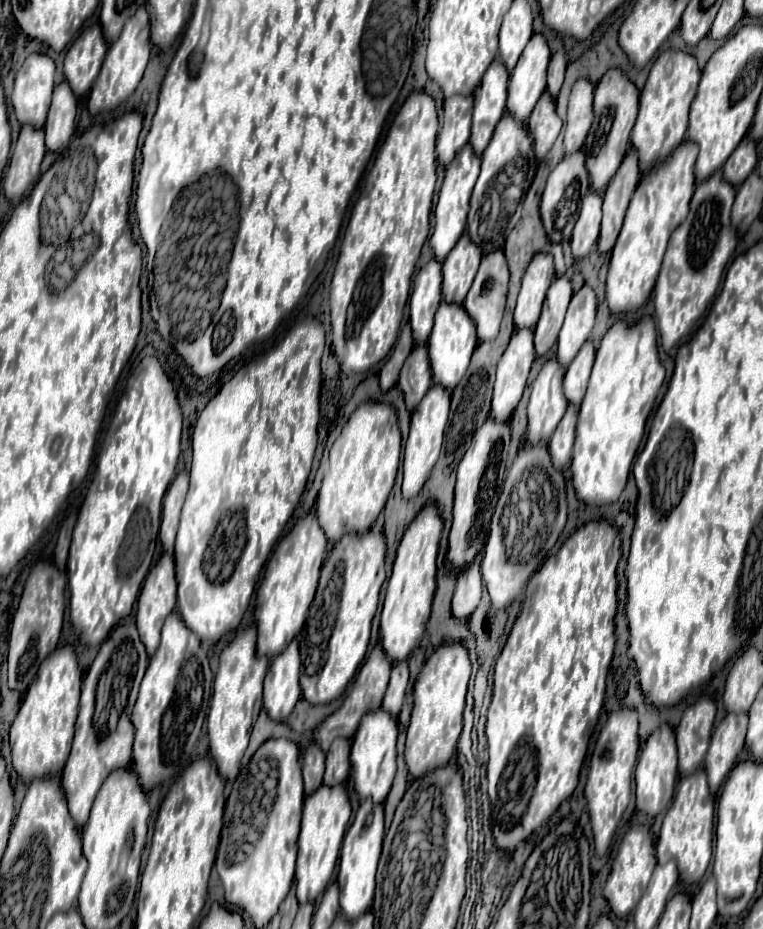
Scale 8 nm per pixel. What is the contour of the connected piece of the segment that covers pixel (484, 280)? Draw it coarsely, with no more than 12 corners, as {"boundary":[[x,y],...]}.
{"boundary":[[501,249],[481,259],[463,307],[479,341],[497,335],[509,269]]}

